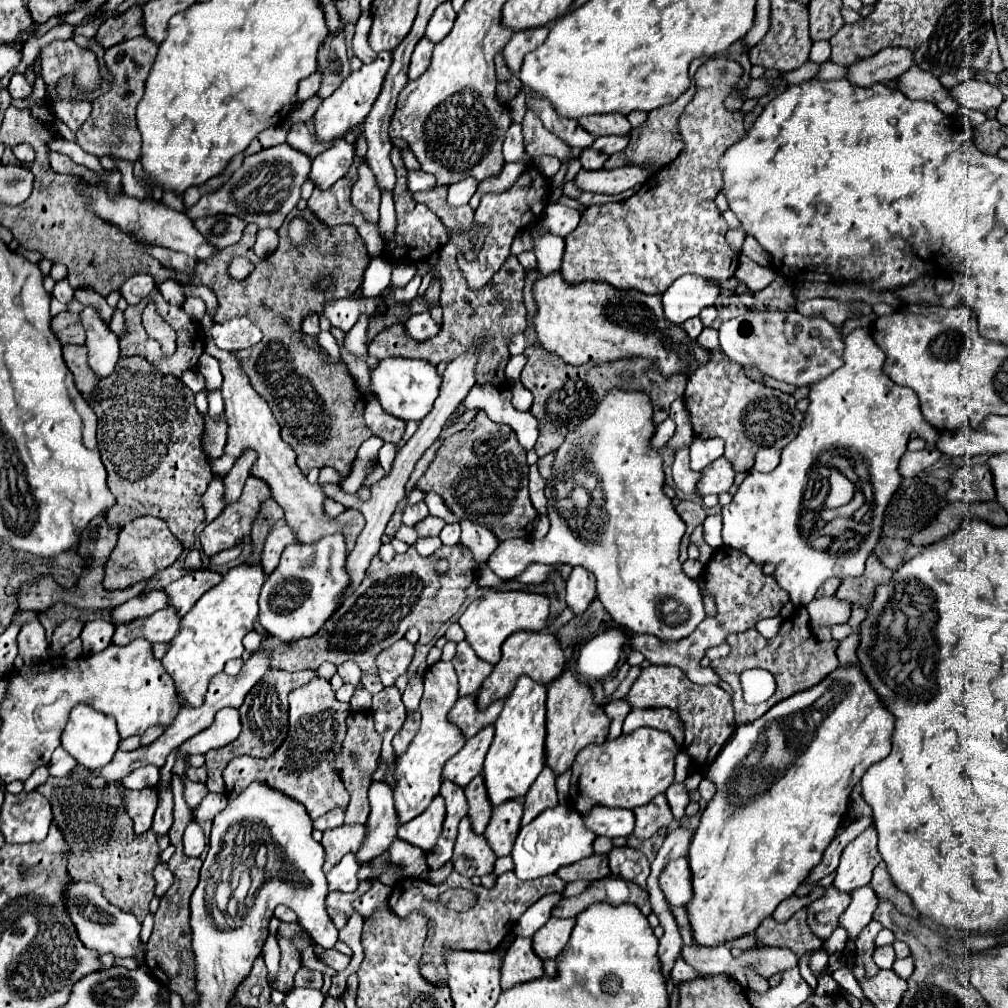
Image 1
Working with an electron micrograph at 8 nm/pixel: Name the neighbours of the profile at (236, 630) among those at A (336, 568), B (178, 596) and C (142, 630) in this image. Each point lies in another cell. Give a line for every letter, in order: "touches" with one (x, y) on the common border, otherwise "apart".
A: touches (258, 597)
B: touches (204, 594)
C: touches (178, 630)

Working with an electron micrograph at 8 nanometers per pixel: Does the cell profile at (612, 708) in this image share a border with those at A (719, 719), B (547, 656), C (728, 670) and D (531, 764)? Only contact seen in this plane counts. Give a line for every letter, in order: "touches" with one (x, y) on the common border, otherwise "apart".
A: touches (627, 703)
B: apart
C: apart
D: apart

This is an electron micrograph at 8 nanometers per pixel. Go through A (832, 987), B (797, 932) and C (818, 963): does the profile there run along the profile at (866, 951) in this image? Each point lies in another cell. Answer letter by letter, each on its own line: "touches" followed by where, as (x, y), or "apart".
A: apart
B: apart
C: apart

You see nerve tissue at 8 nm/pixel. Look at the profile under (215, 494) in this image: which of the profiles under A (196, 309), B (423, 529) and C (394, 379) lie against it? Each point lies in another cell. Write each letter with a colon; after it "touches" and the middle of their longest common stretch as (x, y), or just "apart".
A: apart
B: apart
C: apart

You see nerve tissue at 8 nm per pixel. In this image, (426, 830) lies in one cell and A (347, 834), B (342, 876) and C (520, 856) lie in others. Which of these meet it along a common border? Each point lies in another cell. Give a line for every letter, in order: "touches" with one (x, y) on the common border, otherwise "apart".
A: apart
B: apart
C: apart

